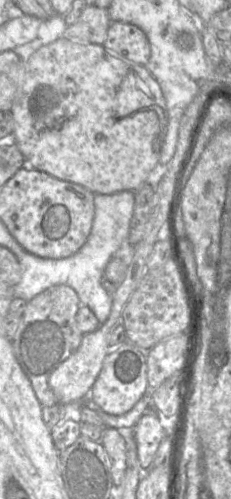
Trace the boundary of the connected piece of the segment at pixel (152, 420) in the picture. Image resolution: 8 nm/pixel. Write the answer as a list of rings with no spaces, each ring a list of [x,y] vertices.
[[[144,414],[133,428],[139,464],[146,469],[153,463],[155,453],[166,431],[157,414]]]

